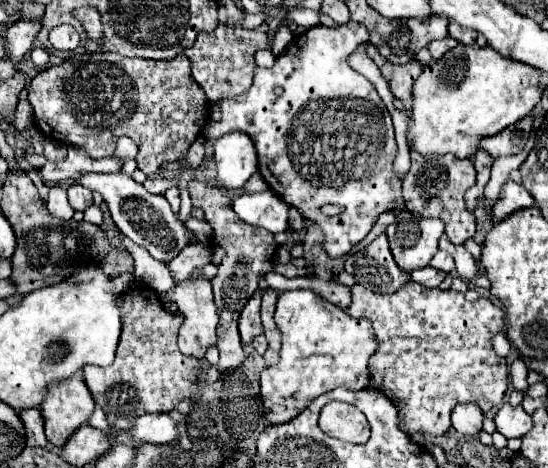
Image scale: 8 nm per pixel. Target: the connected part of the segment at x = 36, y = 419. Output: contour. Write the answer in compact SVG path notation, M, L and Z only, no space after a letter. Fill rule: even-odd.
M38 408L24 410L24 412L20 412L20 418L26 426L26 444L46 448L48 440L46 440L46 434L44 434L44 420L42 420L40 410Z

